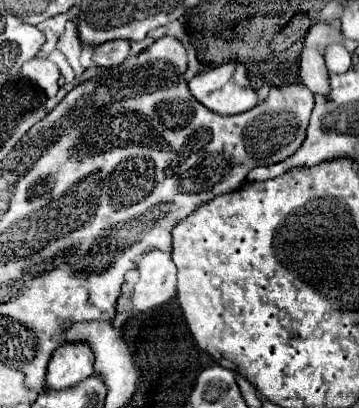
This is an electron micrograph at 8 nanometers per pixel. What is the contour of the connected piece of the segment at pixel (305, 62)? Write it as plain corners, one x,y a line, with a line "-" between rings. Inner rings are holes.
304,48
300,54
300,76
302,82
314,94
328,94
328,70
324,66
322,52
316,48

